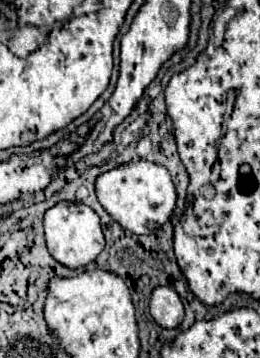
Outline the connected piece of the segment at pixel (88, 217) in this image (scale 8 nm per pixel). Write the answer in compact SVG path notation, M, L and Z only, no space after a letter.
M57 202L55 206L51 206L43 214L43 228L51 256L57 262L63 262L67 268L79 268L89 264L105 246L99 216L89 206L79 202Z

